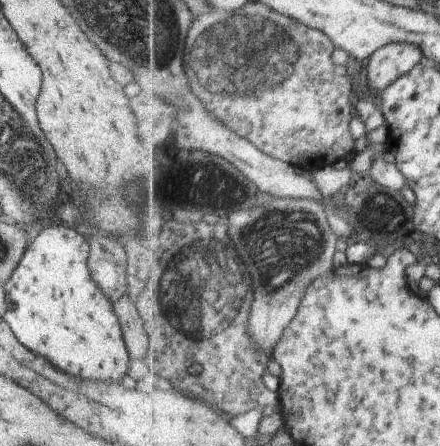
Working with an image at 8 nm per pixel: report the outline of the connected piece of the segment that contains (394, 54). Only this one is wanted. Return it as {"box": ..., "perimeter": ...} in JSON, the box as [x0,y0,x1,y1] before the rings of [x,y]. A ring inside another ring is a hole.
{"box":[366,42,423,98],"perimeter":[[[406,42],[391,43],[376,50],[366,68],[367,91],[378,98],[398,78],[413,70],[423,56],[420,46]]]}

